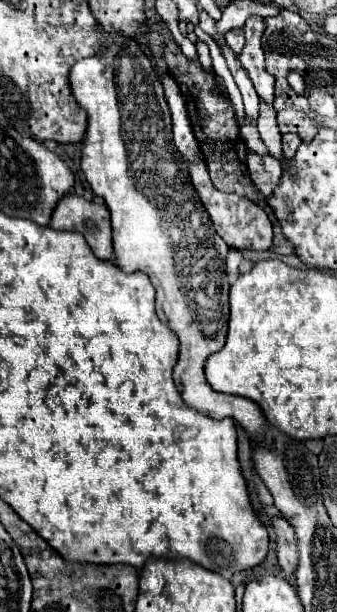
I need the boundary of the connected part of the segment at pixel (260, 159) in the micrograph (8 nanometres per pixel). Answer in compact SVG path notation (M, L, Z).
M254 152L248 154L248 172L252 182L256 184L256 188L270 198L274 194L274 190L280 186L282 180L282 166L276 158L272 156L258 156Z

